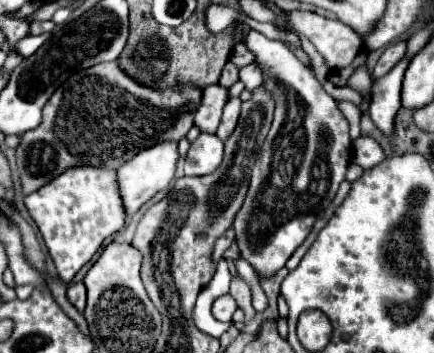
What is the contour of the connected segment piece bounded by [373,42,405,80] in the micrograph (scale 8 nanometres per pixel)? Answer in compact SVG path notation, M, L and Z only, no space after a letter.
M397 42L397 44L391 44L379 58L375 70L373 70L373 80L385 76L401 58L405 56L405 42Z

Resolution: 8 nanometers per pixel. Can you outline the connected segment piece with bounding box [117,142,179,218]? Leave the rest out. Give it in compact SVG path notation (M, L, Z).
M161 142L157 146L151 146L149 150L143 150L141 154L133 156L133 160L125 162L117 170L117 190L123 200L127 218L133 216L151 196L155 196L159 190L165 190L169 186L169 182L173 180L173 174L175 174L177 160L179 160L177 142Z

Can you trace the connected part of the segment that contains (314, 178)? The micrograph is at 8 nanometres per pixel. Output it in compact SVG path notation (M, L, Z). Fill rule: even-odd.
M251 30L245 38L245 46L249 48L249 52L253 52L255 64L263 72L265 90L273 94L275 118L263 142L259 158L253 166L251 186L233 222L233 230L237 236L241 258L245 258L255 272L271 276L285 266L287 258L311 232L317 216L325 212L327 204L337 194L337 188L345 180L345 170L351 160L351 140L349 140L349 124L341 114L341 110L337 108L335 100L323 90L323 86L311 74L311 70L283 42L269 40L261 32Z

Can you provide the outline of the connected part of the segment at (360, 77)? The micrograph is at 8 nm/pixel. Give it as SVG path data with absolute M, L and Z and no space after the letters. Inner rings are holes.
M361 64L359 68L355 68L355 74L351 74L349 82L347 82L347 86L357 90L361 94L361 98L367 96L367 92L371 90L371 84L373 84L373 80L371 80L371 76L367 72L367 64Z

